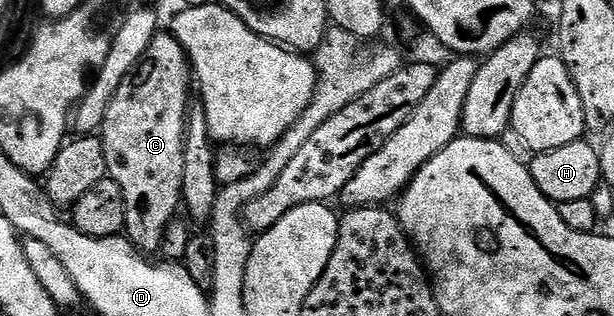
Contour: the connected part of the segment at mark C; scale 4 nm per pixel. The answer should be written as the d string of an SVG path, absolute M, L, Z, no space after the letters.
M157 34L146 54L136 65L134 75L125 80L116 92L102 125L102 139L107 151L108 176L124 195L124 226L126 236L144 254L159 253L164 247L164 235L177 219L182 208L184 187L184 140L188 135L188 95L194 92L194 71L179 40L171 34Z

